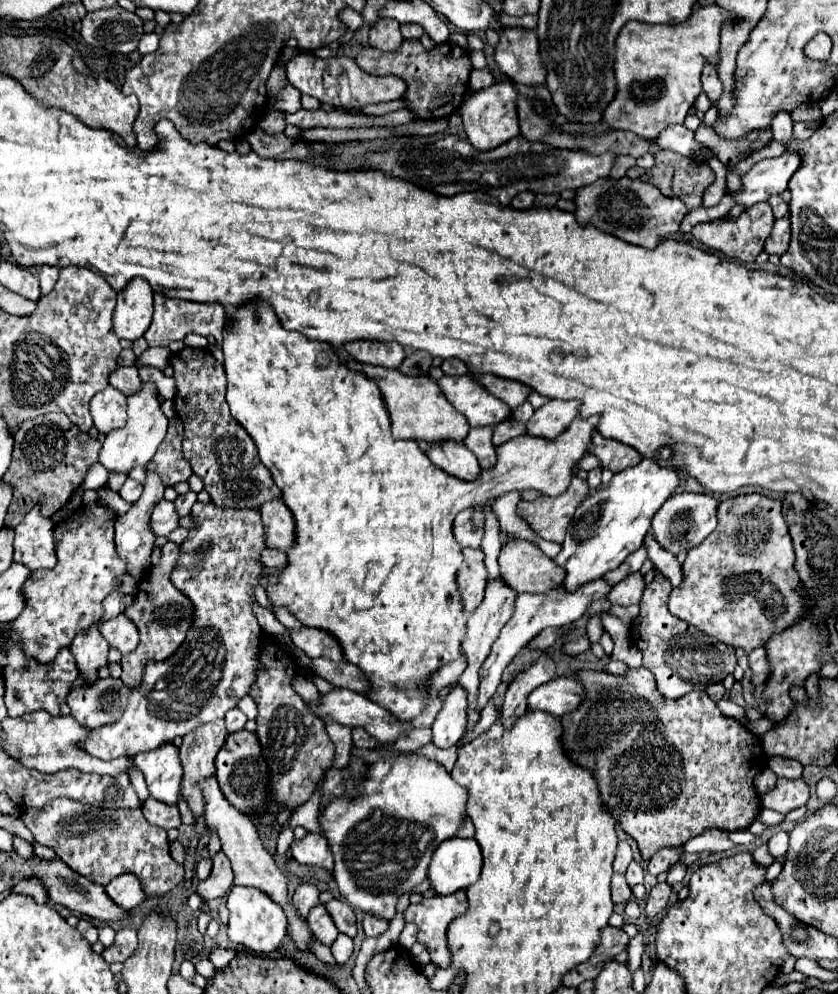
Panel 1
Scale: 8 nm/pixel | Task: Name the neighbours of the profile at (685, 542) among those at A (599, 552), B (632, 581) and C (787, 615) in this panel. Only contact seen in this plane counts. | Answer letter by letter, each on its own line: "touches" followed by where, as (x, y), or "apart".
A: touches (659, 509)
B: apart
C: touches (711, 531)

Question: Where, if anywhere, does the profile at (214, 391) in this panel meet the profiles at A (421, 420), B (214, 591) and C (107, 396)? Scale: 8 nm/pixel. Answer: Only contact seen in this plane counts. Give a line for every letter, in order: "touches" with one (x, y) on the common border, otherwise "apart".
A: apart
B: touches (233, 507)
C: apart

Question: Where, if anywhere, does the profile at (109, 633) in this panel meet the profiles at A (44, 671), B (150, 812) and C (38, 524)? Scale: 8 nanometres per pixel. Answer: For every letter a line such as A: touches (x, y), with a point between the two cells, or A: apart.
A: apart
B: apart
C: apart

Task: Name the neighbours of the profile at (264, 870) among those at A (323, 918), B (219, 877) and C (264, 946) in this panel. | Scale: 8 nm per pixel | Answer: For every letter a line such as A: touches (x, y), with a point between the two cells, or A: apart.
A: touches (310, 928)
B: touches (230, 863)
C: touches (269, 898)

